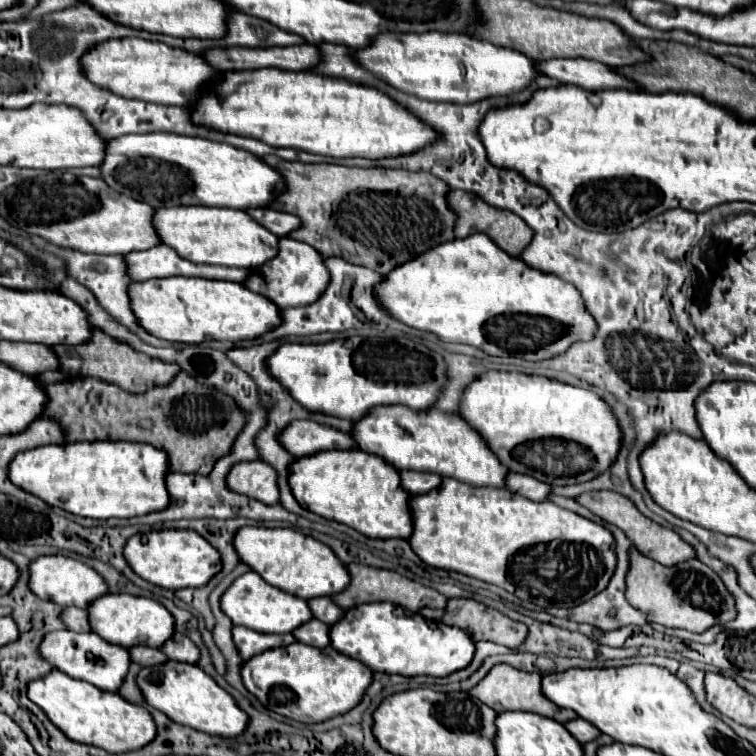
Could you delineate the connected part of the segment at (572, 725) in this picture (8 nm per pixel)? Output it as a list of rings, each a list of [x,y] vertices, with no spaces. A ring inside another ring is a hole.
[[[577,718],[577,720],[571,720],[565,724],[565,728],[579,740],[579,742],[591,742],[591,740],[597,740],[601,736],[601,730],[595,728],[593,724],[589,724],[587,720],[583,718]]]

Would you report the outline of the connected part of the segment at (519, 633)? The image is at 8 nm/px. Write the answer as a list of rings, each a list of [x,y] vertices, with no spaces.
[[[451,598],[441,614],[441,622],[467,630],[473,640],[489,640],[509,648],[519,648],[527,636],[523,622],[515,622],[471,598]]]

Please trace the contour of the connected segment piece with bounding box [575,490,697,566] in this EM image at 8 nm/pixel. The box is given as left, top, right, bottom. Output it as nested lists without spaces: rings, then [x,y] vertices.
[[[601,490],[601,492],[587,492],[587,494],[581,494],[575,498],[579,504],[583,504],[585,508],[589,508],[593,514],[597,514],[599,518],[603,518],[605,522],[609,524],[615,524],[619,526],[635,544],[635,548],[639,548],[645,556],[649,556],[651,560],[657,560],[659,564],[665,564],[665,566],[673,566],[673,564],[679,564],[679,562],[685,562],[685,560],[691,560],[695,558],[695,550],[691,544],[687,544],[675,530],[671,528],[665,528],[665,526],[659,526],[655,524],[653,520],[649,520],[647,516],[643,516],[637,506],[625,498],[623,494],[619,492],[611,492],[611,490]]]

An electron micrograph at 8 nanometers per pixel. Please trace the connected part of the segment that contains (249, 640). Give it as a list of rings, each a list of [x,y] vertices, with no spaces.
[[[235,626],[233,628],[233,640],[239,648],[239,654],[245,656],[245,660],[249,660],[251,656],[257,656],[265,650],[271,648],[281,648],[281,646],[289,646],[295,640],[293,634],[285,634],[285,636],[271,636],[271,634],[261,634],[261,632],[253,632],[251,628],[245,626]]]

